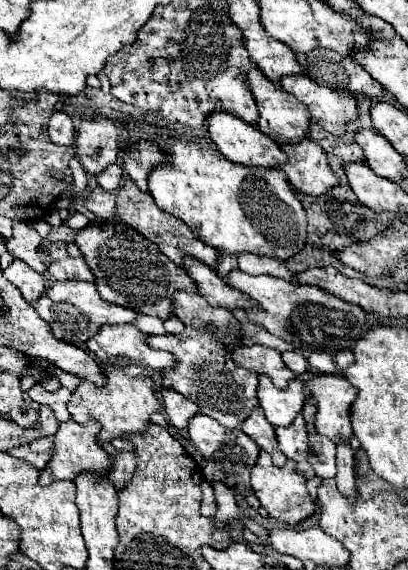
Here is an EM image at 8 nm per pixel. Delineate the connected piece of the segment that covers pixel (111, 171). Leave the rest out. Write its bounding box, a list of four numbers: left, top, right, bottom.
[97,165,123,191]

